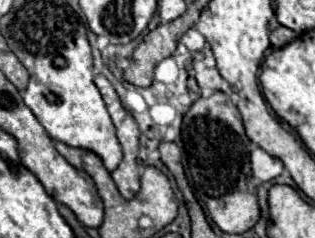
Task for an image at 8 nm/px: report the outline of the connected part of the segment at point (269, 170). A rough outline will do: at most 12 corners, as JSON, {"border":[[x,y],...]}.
{"border":[[262,148],[252,150],[252,174],[260,182],[284,170],[282,160]]}

